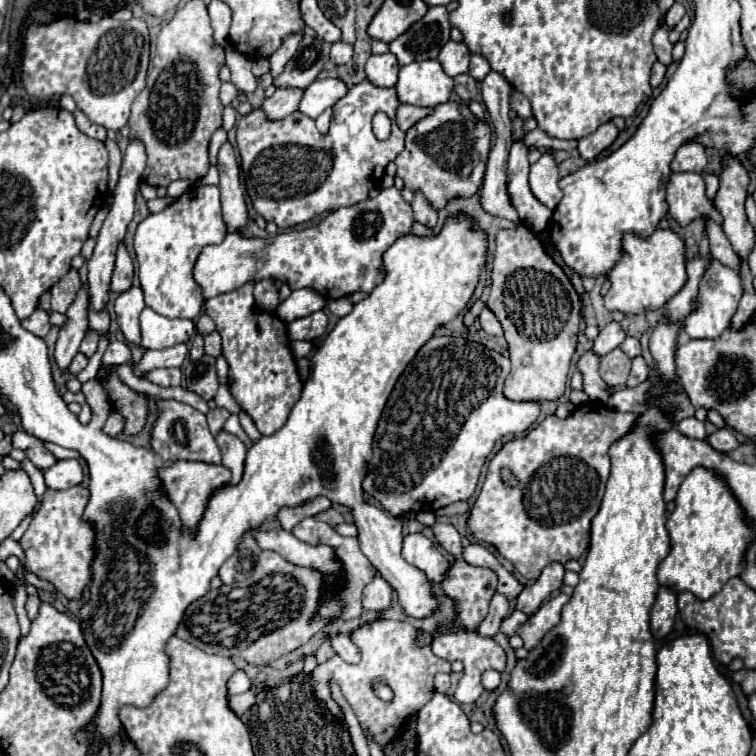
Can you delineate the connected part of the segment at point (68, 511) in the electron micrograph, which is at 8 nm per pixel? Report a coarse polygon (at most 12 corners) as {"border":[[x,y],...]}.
{"border":[[47,490],[21,538],[25,568],[65,598],[89,584],[89,490]]}

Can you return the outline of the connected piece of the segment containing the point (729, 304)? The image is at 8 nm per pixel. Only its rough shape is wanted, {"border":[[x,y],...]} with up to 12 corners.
{"border":[[705,231],[699,252],[697,308],[683,320],[689,338],[715,340],[743,294],[739,272],[711,258]]}

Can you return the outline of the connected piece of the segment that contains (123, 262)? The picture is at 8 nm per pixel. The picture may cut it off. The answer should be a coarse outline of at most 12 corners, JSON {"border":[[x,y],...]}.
{"border":[[119,244],[111,290],[121,294],[133,284],[133,260]]}

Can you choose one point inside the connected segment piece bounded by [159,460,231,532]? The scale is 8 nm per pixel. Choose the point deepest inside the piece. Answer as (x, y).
(188, 484)

